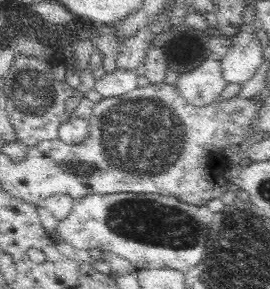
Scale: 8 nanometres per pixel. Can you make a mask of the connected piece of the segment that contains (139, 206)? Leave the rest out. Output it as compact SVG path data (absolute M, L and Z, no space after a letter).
M127 192L107 195L91 194L74 200L72 211L53 231L59 236L58 243L68 244L77 250L87 250L94 254L109 251L123 257L139 271L141 269L170 268L183 273L203 260L207 247L207 233L212 212L205 206L183 203L172 195L158 193L130 194Z

